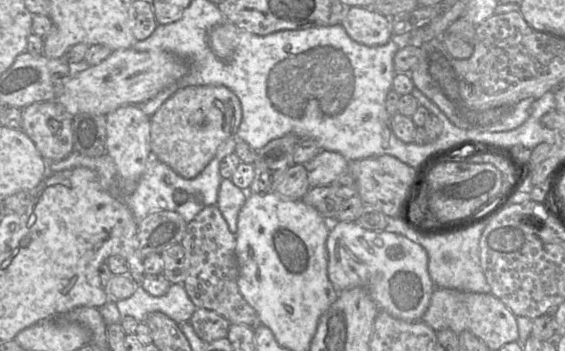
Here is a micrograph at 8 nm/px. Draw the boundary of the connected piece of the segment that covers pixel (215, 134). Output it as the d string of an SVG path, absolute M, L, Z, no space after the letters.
M223 85L178 89L151 116L152 157L167 164L185 179L195 178L213 159L219 145L236 136L241 120L240 100Z

